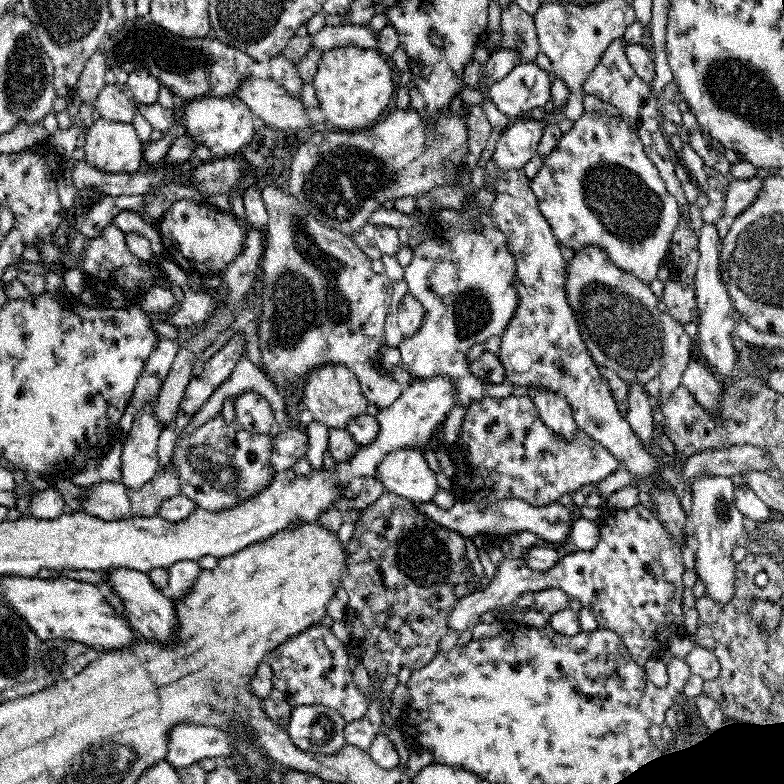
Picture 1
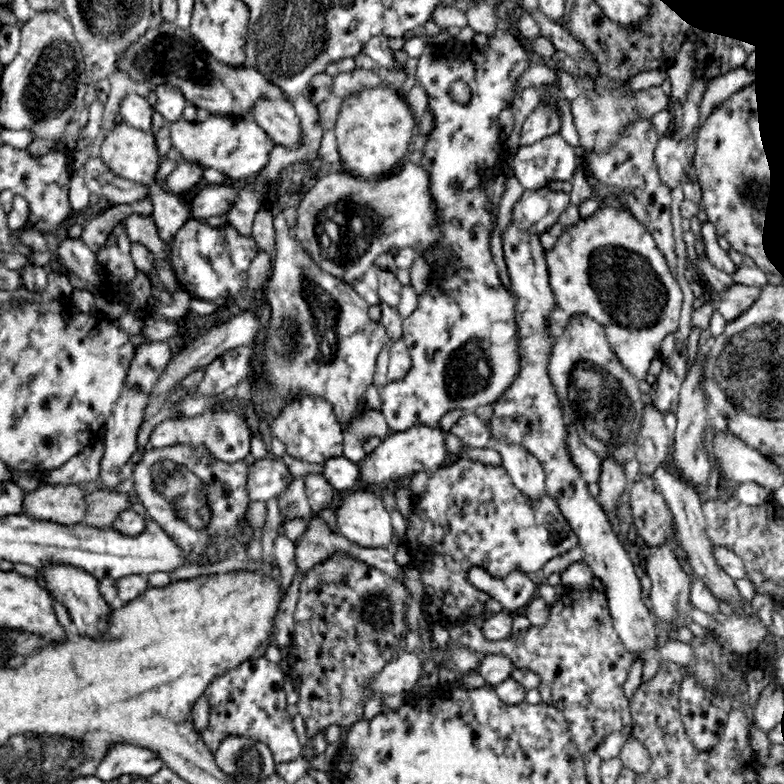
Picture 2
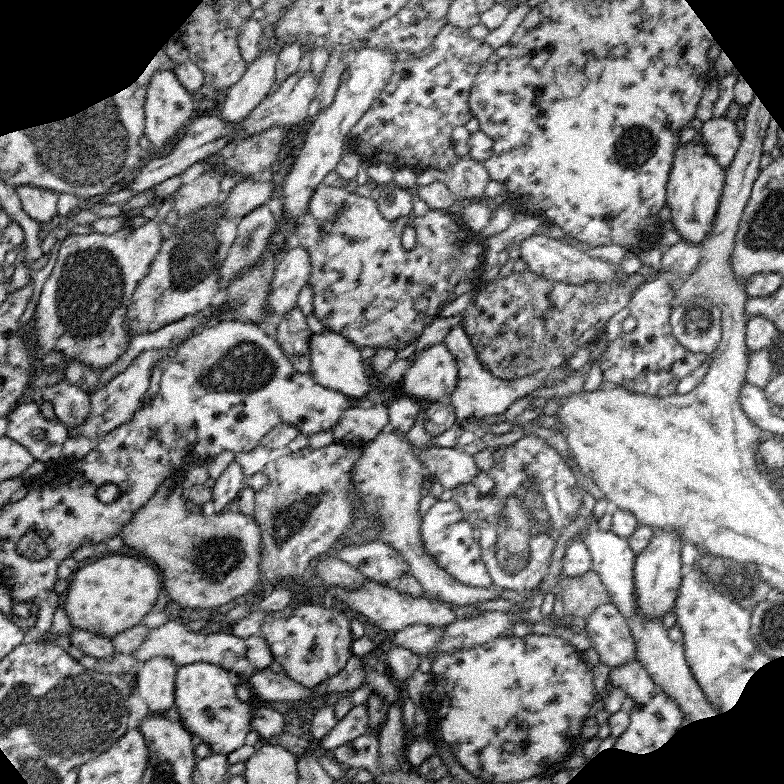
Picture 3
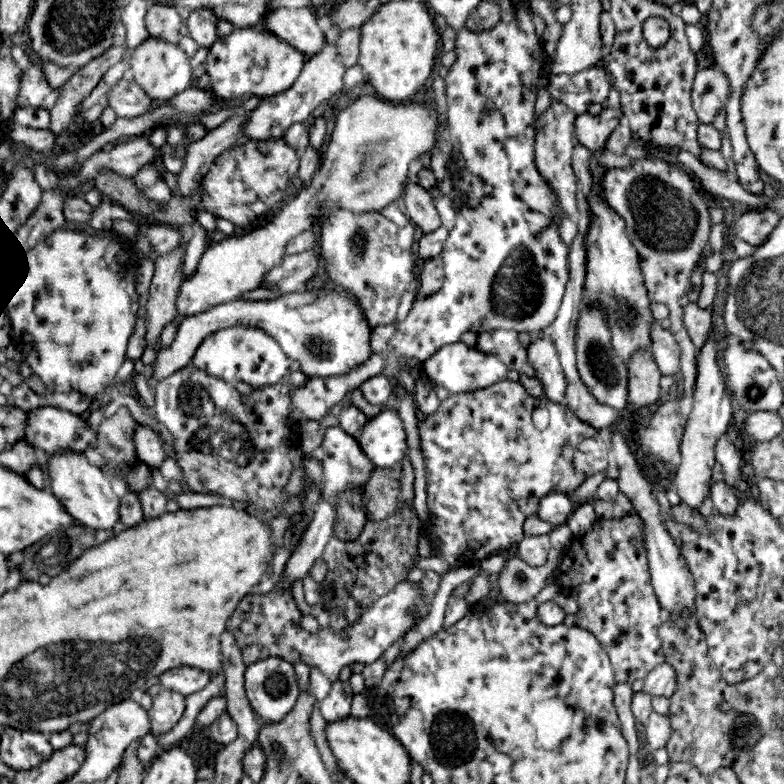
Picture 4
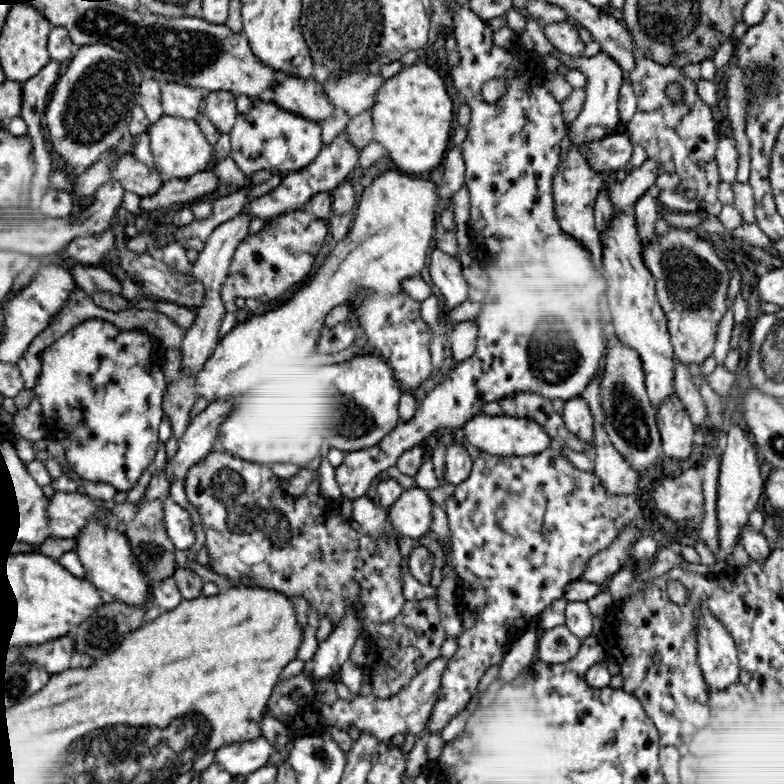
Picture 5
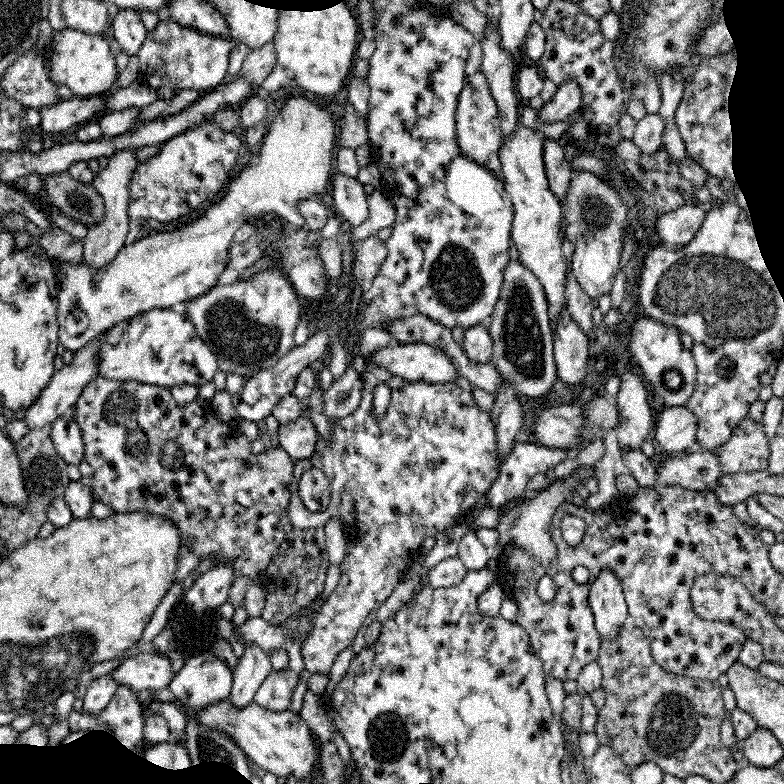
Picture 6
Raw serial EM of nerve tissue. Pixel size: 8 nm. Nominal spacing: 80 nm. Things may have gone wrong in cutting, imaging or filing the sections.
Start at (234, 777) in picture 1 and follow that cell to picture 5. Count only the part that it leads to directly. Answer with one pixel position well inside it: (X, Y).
(213, 781)

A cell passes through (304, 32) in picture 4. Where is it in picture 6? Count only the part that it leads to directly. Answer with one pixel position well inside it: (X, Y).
(192, 11)

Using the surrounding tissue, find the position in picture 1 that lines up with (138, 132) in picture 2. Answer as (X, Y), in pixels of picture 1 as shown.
(115, 123)

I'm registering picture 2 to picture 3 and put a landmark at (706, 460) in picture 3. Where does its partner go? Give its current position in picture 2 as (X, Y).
(128, 689)

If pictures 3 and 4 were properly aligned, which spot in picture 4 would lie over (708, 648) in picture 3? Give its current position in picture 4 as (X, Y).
(6, 498)

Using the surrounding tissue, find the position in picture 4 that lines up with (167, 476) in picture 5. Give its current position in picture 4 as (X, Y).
(132, 394)

